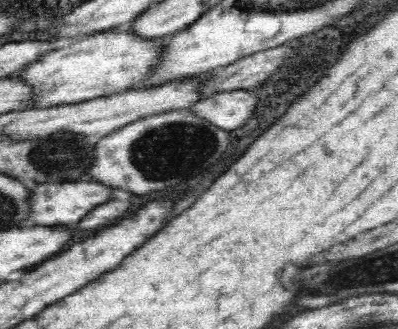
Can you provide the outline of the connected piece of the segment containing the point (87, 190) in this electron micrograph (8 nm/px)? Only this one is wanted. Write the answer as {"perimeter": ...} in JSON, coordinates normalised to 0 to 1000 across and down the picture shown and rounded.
{"perimeter":[[[161,553],[161,559],[101,559],[78,581],[75,675],[111,687],[171,687],[201,675],[226,638],[286,602],[286,571],[256,553]]]}

